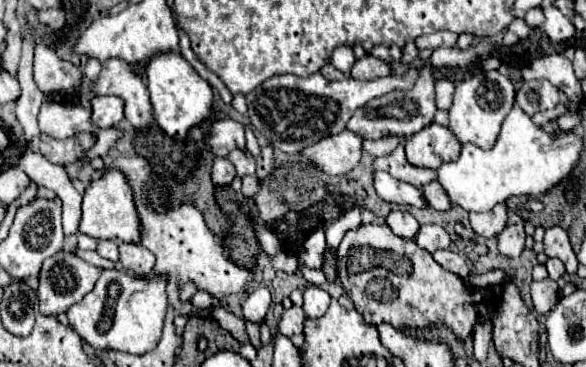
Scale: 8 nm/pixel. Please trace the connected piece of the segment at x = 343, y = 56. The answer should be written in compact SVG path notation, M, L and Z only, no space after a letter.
M342 44L342 46L336 46L334 52L332 52L332 60L330 60L340 72L344 72L346 76L350 74L350 68L354 66L356 62L356 56L354 56L354 50L352 46L348 44Z

